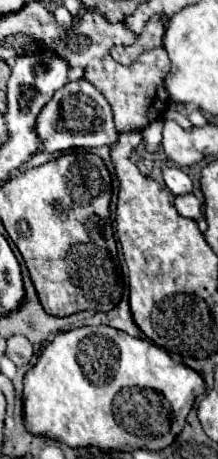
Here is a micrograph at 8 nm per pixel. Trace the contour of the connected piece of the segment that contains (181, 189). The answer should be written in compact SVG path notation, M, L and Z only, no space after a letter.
M166 167L164 169L164 181L166 181L166 187L172 191L172 195L176 195L176 197L192 193L190 177L178 167Z

